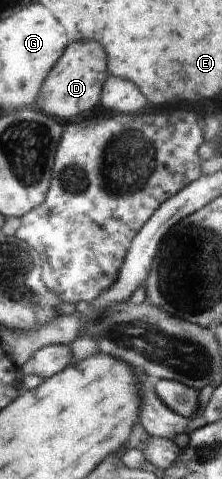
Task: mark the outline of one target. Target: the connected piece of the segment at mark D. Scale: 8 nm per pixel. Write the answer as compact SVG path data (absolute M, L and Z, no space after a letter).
M75 42L71 44L71 50L63 54L63 62L51 70L51 78L47 78L47 86L43 86L43 94L39 94L39 102L35 106L43 110L45 114L51 114L53 118L69 120L75 118L93 106L99 104L101 88L107 78L107 58L105 50L99 42Z

